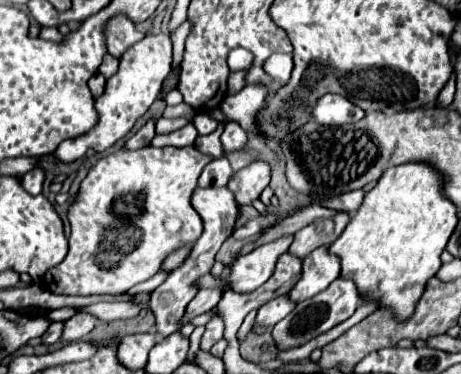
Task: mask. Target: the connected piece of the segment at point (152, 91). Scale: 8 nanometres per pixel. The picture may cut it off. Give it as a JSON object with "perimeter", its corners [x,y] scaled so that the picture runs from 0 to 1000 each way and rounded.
{"perimeter":[[[319,94],[319,104],[293,115],[293,126],[275,131],[260,155],[256,190],[232,211],[223,254],[206,265],[206,291],[215,297],[215,340],[197,350],[197,361],[176,361],[171,372],[150,372],[128,382],[128,393],[115,404],[115,420],[124,420],[132,436],[158,436],[184,414],[184,404],[197,393],[206,404],[228,404],[232,393],[249,388],[258,372],[267,372],[293,324],[319,302],[319,291],[341,265],[341,249],[349,243],[349,227],[358,206],[371,190],[371,104],[367,94]]]}

